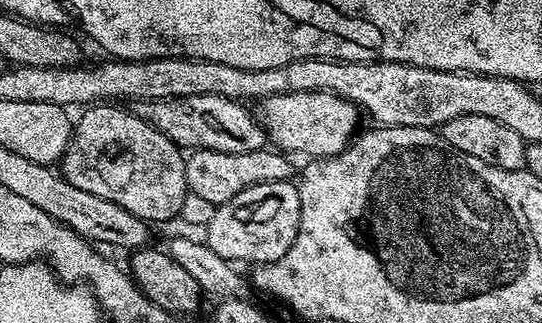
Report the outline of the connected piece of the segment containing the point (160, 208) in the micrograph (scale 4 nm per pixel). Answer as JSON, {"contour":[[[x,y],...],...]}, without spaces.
{"contour":[[[90,105],[85,108],[82,120],[72,127],[70,144],[60,160],[60,175],[79,189],[94,193],[99,198],[122,206],[129,213],[145,220],[147,224],[177,220],[182,213],[186,190],[186,161],[183,148],[177,147],[164,133],[152,129],[129,109],[122,111],[118,105]]]}

